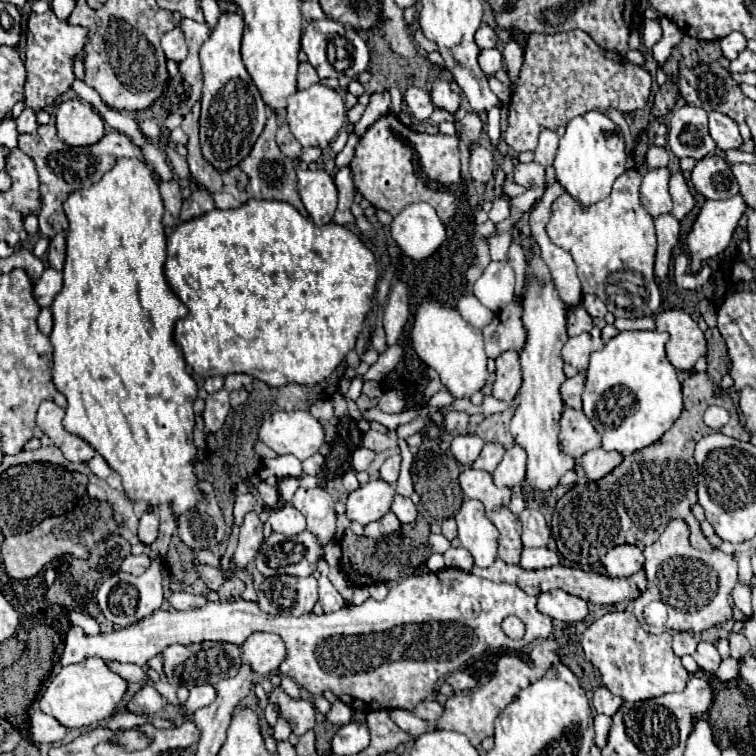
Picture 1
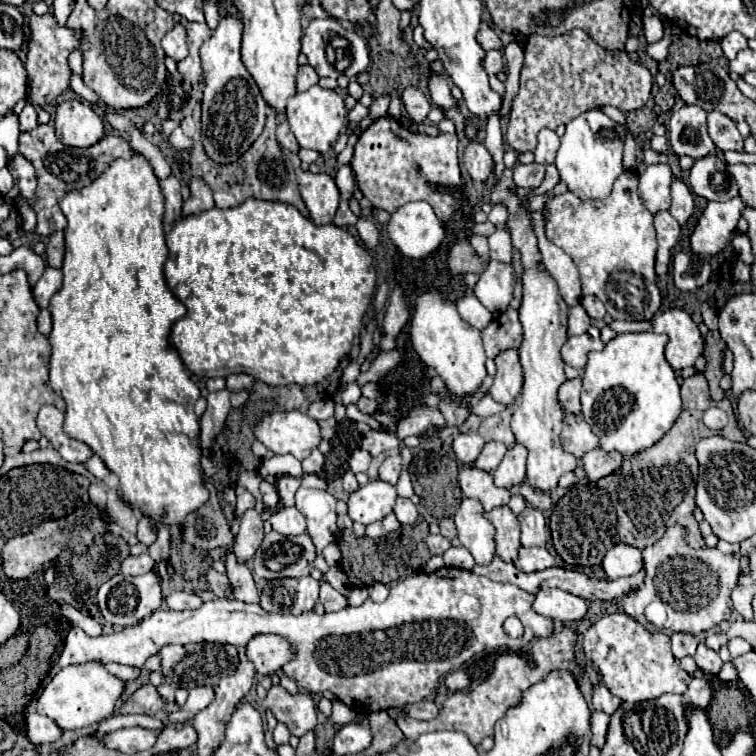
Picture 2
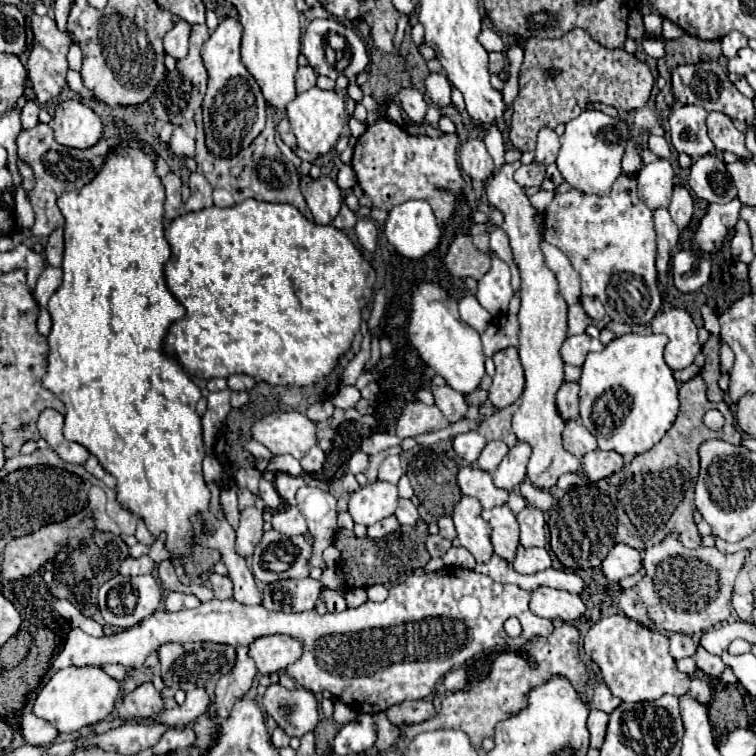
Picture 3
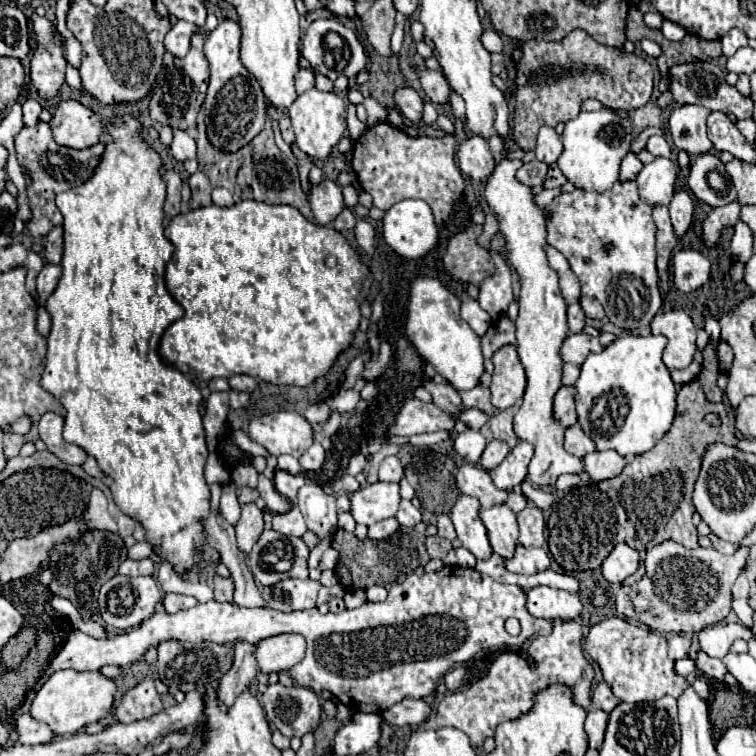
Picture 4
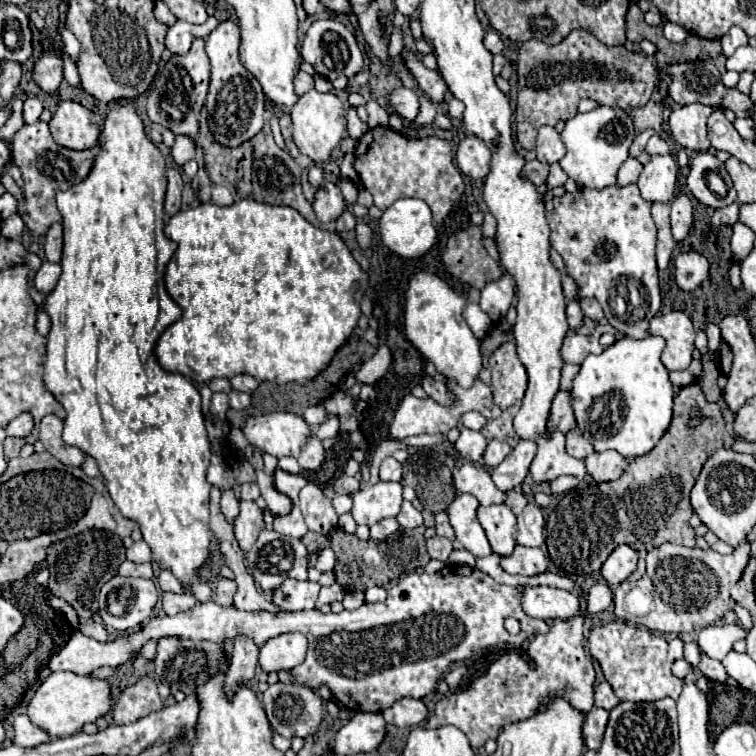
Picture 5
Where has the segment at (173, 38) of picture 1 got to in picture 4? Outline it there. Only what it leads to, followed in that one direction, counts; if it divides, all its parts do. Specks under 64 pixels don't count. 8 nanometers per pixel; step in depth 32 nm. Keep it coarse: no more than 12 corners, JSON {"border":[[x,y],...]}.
{"border":[[184,20],[164,38],[166,50],[176,58],[186,56],[190,38],[198,28]]}

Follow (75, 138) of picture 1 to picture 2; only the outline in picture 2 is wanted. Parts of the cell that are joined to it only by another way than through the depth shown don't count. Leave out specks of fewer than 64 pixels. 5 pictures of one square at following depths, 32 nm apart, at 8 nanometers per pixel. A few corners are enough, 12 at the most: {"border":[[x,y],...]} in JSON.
{"border":[[66,100],[54,116],[62,144],[88,148],[104,136],[90,104]]}

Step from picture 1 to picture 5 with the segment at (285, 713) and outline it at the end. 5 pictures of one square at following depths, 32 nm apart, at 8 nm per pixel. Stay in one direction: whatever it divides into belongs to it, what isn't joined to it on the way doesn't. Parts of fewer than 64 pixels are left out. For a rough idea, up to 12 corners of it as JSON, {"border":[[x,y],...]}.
{"border":[[302,684],[268,686],[262,706],[274,732],[318,732],[320,696]]}

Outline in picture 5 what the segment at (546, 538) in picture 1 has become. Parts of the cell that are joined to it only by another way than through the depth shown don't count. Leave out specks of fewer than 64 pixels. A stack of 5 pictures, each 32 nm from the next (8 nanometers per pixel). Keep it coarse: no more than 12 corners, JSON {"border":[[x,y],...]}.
{"border":[[530,502],[518,514],[520,546],[544,544],[542,510]]}

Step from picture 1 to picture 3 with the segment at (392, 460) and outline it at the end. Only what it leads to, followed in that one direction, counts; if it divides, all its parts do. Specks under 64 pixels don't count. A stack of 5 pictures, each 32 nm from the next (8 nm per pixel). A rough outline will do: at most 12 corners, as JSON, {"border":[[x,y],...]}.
{"border":[[388,456],[378,470],[378,480],[398,484],[402,458]]}

